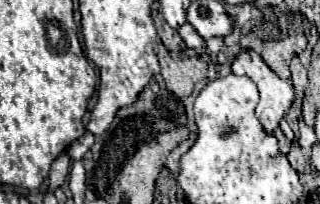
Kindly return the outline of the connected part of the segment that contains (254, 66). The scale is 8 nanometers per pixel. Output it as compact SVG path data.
M241 50L233 56L231 62L231 72L233 74L243 74L249 76L257 90L259 90L259 104L255 108L255 114L267 134L271 134L277 126L279 120L287 114L291 102L293 102L293 86L291 80L281 80L257 54L255 50Z

